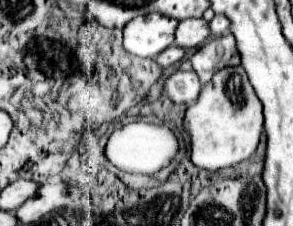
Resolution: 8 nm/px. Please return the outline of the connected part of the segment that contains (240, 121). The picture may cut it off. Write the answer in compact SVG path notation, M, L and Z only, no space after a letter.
M241 66L219 70L209 84L203 86L201 96L187 108L185 130L191 136L191 160L205 170L221 170L235 166L249 158L263 134L263 106L251 88Z

